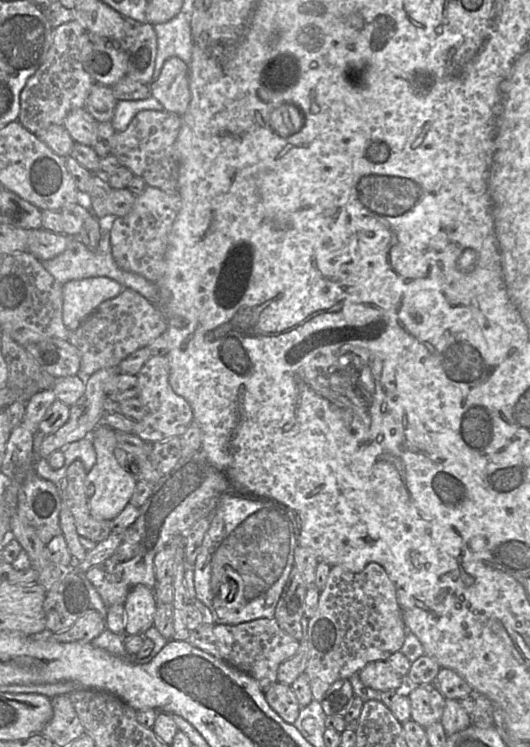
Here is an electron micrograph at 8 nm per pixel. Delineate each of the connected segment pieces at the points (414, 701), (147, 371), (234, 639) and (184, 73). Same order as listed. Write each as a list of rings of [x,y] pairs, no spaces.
[[[433,685],[409,686],[406,696],[414,722],[425,728],[440,721],[446,698]]]
[[[151,356],[140,372],[138,380],[138,398],[146,408],[146,415],[136,422],[134,433],[144,442],[160,442],[179,437],[193,422],[193,412],[189,403],[177,395],[169,384],[170,366],[165,356]]]
[[[261,618],[237,625],[202,622],[191,631],[188,642],[252,676],[262,688],[279,682],[277,672],[280,664],[293,657],[300,646],[300,642],[283,631],[274,618]]]
[[[177,57],[168,58],[149,87],[151,97],[157,99],[165,111],[182,116],[191,100],[188,64]]]

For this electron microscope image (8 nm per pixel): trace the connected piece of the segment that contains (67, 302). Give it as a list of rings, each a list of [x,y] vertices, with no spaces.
[[[107,277],[71,280],[62,285],[62,319],[70,330],[81,323],[104,301],[118,296],[124,290],[118,282]]]

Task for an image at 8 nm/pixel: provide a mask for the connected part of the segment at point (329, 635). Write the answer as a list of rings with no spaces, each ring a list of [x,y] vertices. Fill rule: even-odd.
[[[371,562],[358,573],[341,566],[331,566],[326,584],[320,591],[317,608],[310,618],[302,618],[303,639],[307,642],[308,660],[304,674],[308,677],[313,699],[320,702],[333,683],[349,679],[368,663],[386,661],[393,653],[400,652],[408,628],[404,620],[396,588],[385,569]]]

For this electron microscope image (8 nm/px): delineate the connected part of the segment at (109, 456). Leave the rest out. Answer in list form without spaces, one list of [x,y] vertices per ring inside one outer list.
[[[100,423],[90,435],[96,453],[96,462],[87,472],[85,494],[92,514],[98,519],[112,520],[130,503],[137,479],[125,470],[115,457],[115,431],[105,423]]]

